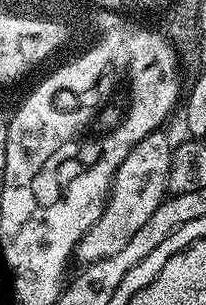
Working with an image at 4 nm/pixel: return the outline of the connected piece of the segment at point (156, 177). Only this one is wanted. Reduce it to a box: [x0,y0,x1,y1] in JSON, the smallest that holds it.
[76,130,174,264]

